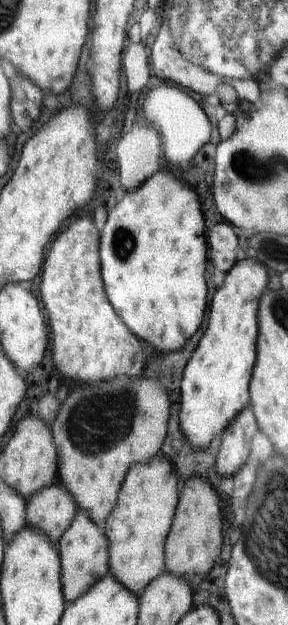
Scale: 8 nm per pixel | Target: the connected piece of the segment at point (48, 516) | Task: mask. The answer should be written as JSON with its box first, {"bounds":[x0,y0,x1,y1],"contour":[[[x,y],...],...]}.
{"bounds":[26,482,78,548],"contour":[[[54,482],[26,500],[26,514],[27,524],[44,532],[57,548],[78,514],[78,504],[62,482]]]}

